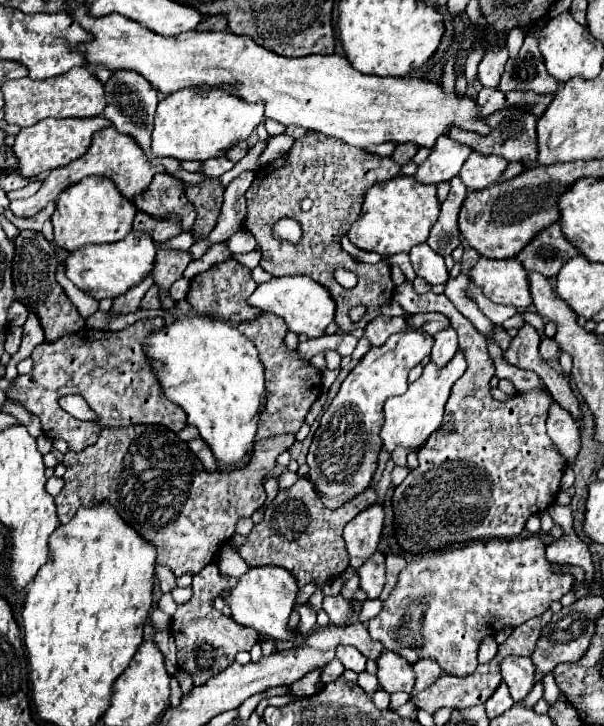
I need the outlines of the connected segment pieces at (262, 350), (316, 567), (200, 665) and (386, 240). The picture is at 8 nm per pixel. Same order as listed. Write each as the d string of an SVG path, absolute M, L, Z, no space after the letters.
M264 313L256 321L250 323L240 323L238 331L246 335L258 349L260 361L266 369L266 393L268 401L264 405L264 411L260 415L260 425L258 425L258 435L256 441L280 435L280 433L296 433L300 425L304 423L306 413L310 411L312 403L320 395L322 387L322 375L318 369L314 369L308 361L302 361L296 351L288 351L284 347L284 335L286 335L286 321L282 317Z
M298 479L292 487L282 489L276 495L276 499L266 507L264 519L258 525L254 525L252 531L246 535L246 541L240 547L236 547L238 555L248 563L248 567L264 567L264 565L284 567L296 575L300 587L304 587L310 581L318 581L318 589L308 600L309 605L294 608L300 615L298 635L307 635L313 630L317 613L322 608L323 585L336 579L350 565L350 555L342 539L344 525L352 517L356 517L362 509L374 503L376 493L372 487L368 487L362 493L348 499L342 507L328 509L320 501L320 495L314 489L314 485L308 479Z
M216 563L206 565L200 573L194 575L192 583L192 599L178 607L172 617L172 635L178 647L178 667L188 671L194 679L194 685L204 685L210 677L224 671L230 663L234 663L234 655L238 651L250 651L254 643L258 643L258 633L252 627L244 627L236 623L230 615L216 611L212 607L214 599L222 591L230 591L238 585L238 577L230 577L220 573Z
M398 175L390 181L380 181L368 189L362 213L350 227L348 239L360 249L376 251L380 255L396 255L402 251L408 253L414 245L428 239L432 225L438 221L438 215L440 203L436 185L422 185L414 177Z

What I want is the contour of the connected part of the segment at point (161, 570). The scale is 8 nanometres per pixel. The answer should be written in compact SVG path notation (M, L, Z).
M158 565L158 569L156 569L156 577L160 579L160 589L162 589L164 593L172 593L172 591L178 587L178 583L176 583L176 575L174 575L168 567L164 567L164 565Z

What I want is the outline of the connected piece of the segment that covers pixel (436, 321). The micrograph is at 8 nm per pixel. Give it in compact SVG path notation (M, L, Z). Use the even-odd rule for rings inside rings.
M418 313L418 315L412 315L410 317L408 325L422 327L426 333L436 335L442 329L448 329L450 327L450 319L446 315L442 315L442 313Z

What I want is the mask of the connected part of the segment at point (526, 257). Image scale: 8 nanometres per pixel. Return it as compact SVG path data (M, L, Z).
M558 223L544 229L540 235L532 239L530 245L522 253L518 253L518 261L526 271L540 271L544 277L556 277L562 265L580 253L564 235Z

